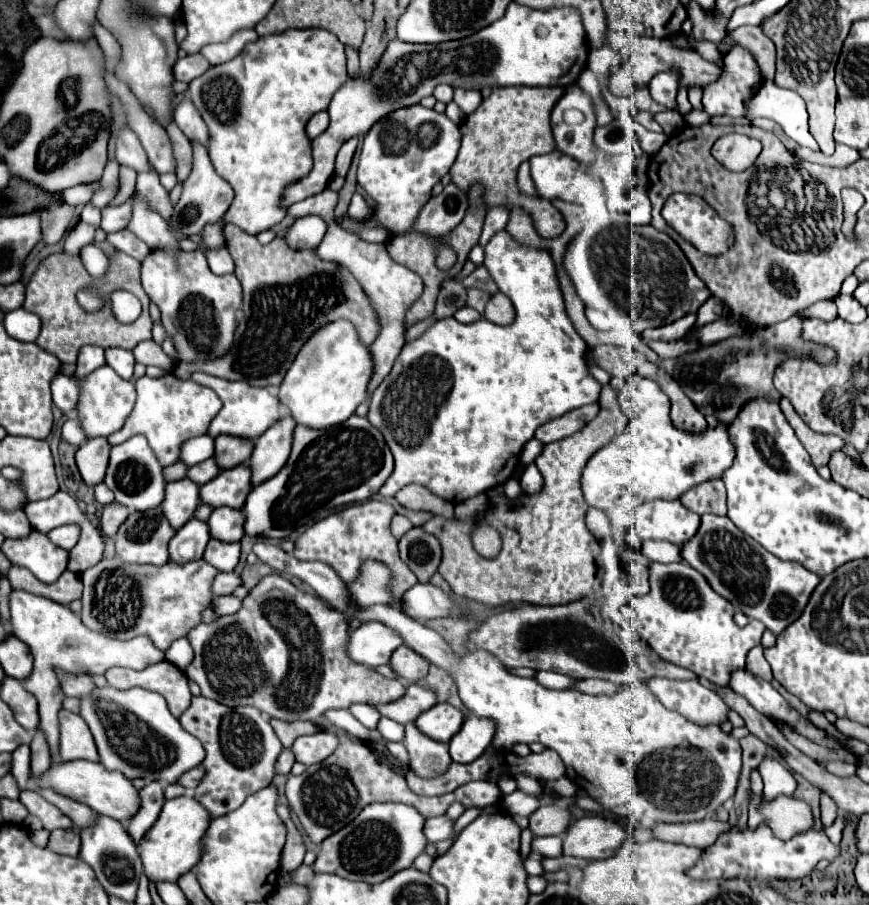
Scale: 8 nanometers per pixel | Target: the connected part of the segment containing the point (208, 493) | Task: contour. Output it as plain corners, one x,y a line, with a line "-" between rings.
241,463
231,469
223,469
215,479
201,485
201,501
211,507
233,507
241,509
251,491
251,467

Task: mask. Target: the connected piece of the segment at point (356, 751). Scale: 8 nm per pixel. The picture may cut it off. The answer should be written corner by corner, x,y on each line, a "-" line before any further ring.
321,717
317,721
317,725
323,731
329,731
329,733
337,735
339,747
325,761
321,761
317,765
309,765
297,777
291,775
287,785
285,785
289,807
293,807
293,811
299,817
303,829
307,831
309,839
317,845
323,839
327,839
329,835
343,829
349,821
353,821
359,815
359,811
365,805
369,805
373,801
409,803
409,805
421,809
421,815
437,817
437,815
443,815
449,808
449,803
453,803
453,801
461,801
465,807
487,807
487,805
493,805
495,801
499,801
499,797
501,797
499,787
491,781
469,781
469,783
457,787
455,791
451,791
447,795
421,797
407,787
407,781
405,781
403,775
395,773
387,763
381,763
379,757
371,751
371,747
363,739
331,725
327,721
327,717

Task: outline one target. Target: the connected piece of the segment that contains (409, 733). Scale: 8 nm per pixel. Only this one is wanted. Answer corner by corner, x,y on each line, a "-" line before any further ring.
415,721
405,725
403,743
405,743
405,747
407,747
409,755
411,755
409,767
415,773
419,773
421,777
439,775
453,761
451,755
449,755
449,745
441,743
441,741
435,741
431,737
427,737
425,733
417,731

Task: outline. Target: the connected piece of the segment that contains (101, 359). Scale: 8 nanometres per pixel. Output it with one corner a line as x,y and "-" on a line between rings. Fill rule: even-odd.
83,347
81,355
77,359
75,377
85,379
89,373
93,373
99,367
103,367
105,363
107,363
105,361
105,349
101,349
101,347

